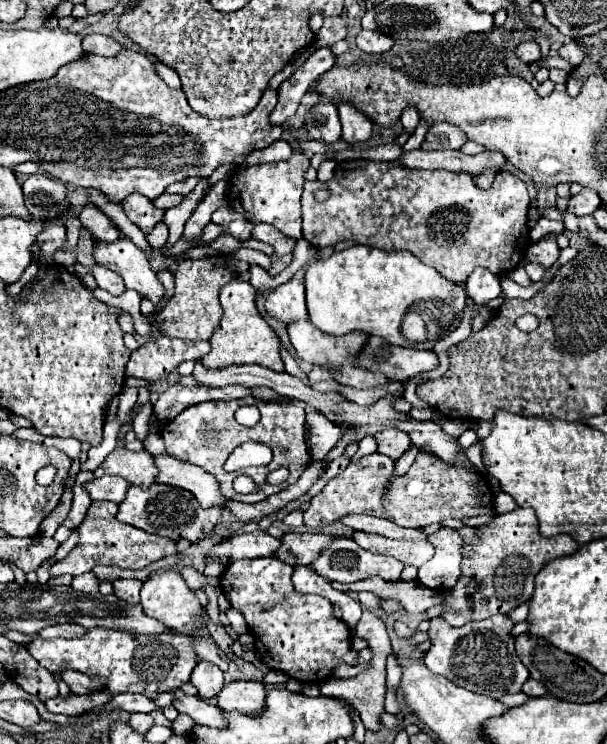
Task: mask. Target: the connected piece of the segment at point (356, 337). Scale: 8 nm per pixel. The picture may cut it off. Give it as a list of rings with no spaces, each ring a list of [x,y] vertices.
[[[302,320],[302,322],[290,322],[288,324],[288,334],[290,334],[290,342],[296,350],[296,354],[310,362],[310,364],[318,364],[318,366],[334,366],[340,372],[334,372],[334,378],[342,384],[354,386],[354,388],[372,388],[372,386],[380,386],[384,382],[388,382],[388,378],[384,374],[372,374],[366,370],[360,370],[354,366],[354,356],[360,352],[360,346],[364,346],[368,334],[364,332],[348,332],[344,336],[332,336],[326,334],[318,328],[314,328],[310,324],[310,320]]]

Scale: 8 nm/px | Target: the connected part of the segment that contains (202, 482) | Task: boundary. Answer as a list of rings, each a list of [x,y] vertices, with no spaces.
[[[158,454],[154,456],[154,462],[158,468],[156,482],[178,486],[192,492],[202,506],[224,504],[224,496],[218,490],[216,478],[212,478],[212,474],[208,474],[200,466],[184,462],[172,454]]]

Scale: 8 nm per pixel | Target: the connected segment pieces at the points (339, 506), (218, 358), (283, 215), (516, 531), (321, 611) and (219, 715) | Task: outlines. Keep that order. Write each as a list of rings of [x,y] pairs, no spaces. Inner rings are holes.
[[[376,452],[356,464],[348,464],[342,474],[328,480],[324,490],[310,500],[310,508],[304,512],[304,526],[322,528],[348,514],[368,514],[386,518],[398,526],[424,528],[448,518],[468,520],[480,514],[494,514],[492,498],[494,492],[480,472],[454,470],[454,466],[444,466],[440,458],[418,452],[410,470],[404,476],[394,476],[394,462]]]
[[[232,278],[220,290],[220,304],[224,308],[224,316],[218,322],[210,344],[212,350],[200,360],[206,368],[228,368],[232,364],[260,364],[270,370],[282,372],[284,362],[280,358],[280,346],[276,332],[268,326],[268,322],[258,314],[254,306],[254,286],[240,278]]]
[[[294,152],[284,162],[270,162],[270,164],[256,164],[238,168],[232,174],[228,202],[234,210],[242,210],[244,218],[252,224],[264,222],[278,228],[284,236],[292,240],[302,238],[302,210],[300,210],[300,196],[304,174],[310,168],[310,160],[302,152]]]
[[[516,508],[502,516],[494,516],[494,520],[478,528],[476,534],[478,540],[462,548],[462,574],[446,596],[450,608],[442,618],[452,626],[462,626],[468,620],[484,620],[492,614],[508,614],[516,606],[528,602],[534,592],[534,578],[544,564],[578,550],[576,540],[568,534],[544,538],[538,532],[538,520],[532,508]]]
[[[278,558],[234,560],[220,576],[220,588],[238,610],[256,638],[256,654],[270,668],[286,672],[300,682],[322,684],[340,664],[354,664],[352,634],[342,620],[334,616],[332,604],[314,594],[296,594],[292,586],[294,568]]]
[[[180,688],[178,690],[170,690],[170,694],[174,696],[172,706],[180,714],[188,714],[196,724],[204,724],[204,726],[226,726],[224,712],[218,706],[212,706],[212,704],[204,702],[198,696],[188,696]]]

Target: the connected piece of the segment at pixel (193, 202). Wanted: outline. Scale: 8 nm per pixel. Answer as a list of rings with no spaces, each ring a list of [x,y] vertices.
[[[202,178],[202,180],[198,182],[198,186],[196,186],[188,196],[184,196],[184,200],[182,200],[176,208],[166,210],[164,222],[166,222],[168,228],[170,228],[170,240],[168,240],[168,246],[166,246],[166,248],[170,248],[170,246],[182,236],[182,228],[184,228],[186,220],[188,220],[190,214],[196,210],[196,206],[202,202],[202,198],[206,196],[208,188],[210,188],[208,178]]]

